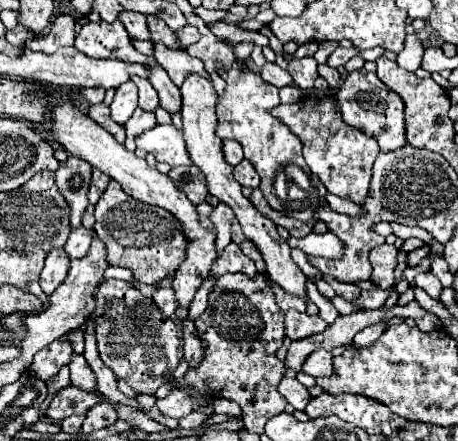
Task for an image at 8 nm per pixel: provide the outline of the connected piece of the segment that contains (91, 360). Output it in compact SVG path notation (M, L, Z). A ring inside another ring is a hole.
M94 321L88 323L88 329L86 329L86 337L84 337L84 339L86 339L84 359L88 361L90 369L92 369L94 375L96 375L96 389L100 389L100 393L102 393L104 397L108 397L108 403L112 403L112 405L128 405L128 407L134 407L134 409L144 411L134 397L126 397L124 393L120 393L116 375L114 375L114 373L102 363L102 359L98 357L96 337L94 337Z

